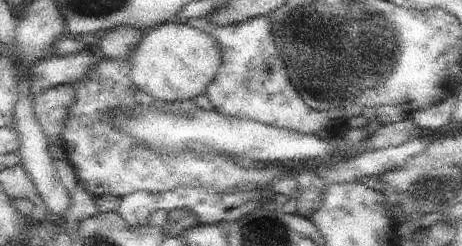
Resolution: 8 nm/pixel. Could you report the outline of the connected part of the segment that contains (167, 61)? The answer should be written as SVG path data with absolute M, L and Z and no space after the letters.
M163 23L146 31L140 45L130 57L131 78L137 89L150 94L156 101L183 102L196 99L216 77L221 64L221 47L208 29L202 30L198 23Z

